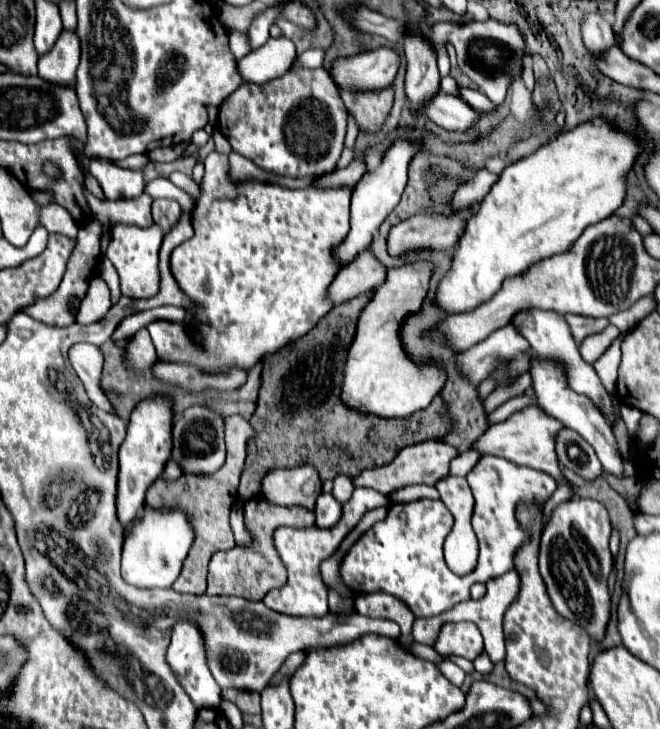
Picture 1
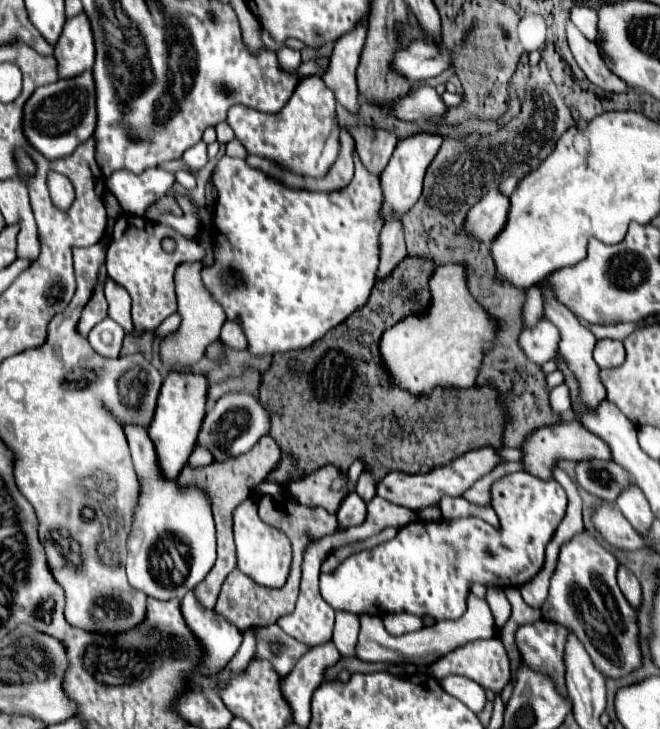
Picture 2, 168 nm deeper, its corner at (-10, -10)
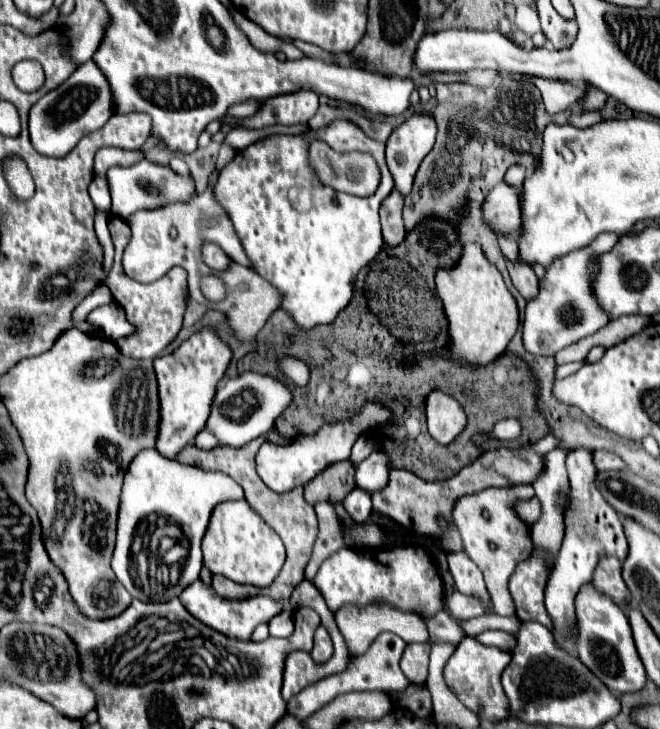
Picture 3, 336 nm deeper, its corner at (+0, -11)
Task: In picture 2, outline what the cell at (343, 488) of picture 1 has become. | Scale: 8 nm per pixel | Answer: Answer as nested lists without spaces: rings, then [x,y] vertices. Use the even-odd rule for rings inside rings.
[[[364,471],[364,473],[358,477],[356,493],[362,495],[362,499],[366,499],[366,503],[368,503],[368,501],[376,495],[376,479],[374,479],[374,475],[370,475],[368,471]]]

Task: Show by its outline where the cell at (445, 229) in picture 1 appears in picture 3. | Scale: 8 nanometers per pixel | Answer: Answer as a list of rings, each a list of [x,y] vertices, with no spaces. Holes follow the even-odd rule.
[[[500,182],[492,188],[482,204],[482,216],[492,224],[496,234],[504,232],[504,236],[518,236],[520,230],[520,204],[518,190]]]

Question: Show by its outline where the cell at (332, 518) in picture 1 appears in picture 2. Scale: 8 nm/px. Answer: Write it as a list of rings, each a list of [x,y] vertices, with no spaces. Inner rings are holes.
[[[352,491],[352,493],[342,501],[342,505],[340,505],[336,517],[338,517],[338,523],[340,523],[342,527],[346,527],[346,529],[348,529],[348,527],[354,527],[354,525],[362,525],[364,519],[366,519],[366,503],[360,499],[358,493]]]

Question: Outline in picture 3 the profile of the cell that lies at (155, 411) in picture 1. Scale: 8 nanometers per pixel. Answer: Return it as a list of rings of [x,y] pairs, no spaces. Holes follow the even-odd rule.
[[[204,328],[202,332],[190,336],[176,352],[154,360],[154,370],[158,376],[158,398],[160,398],[156,450],[160,454],[172,460],[184,446],[194,442],[196,434],[206,424],[216,384],[224,376],[230,358],[232,358],[230,348],[224,342],[220,342],[220,338],[212,330]]]

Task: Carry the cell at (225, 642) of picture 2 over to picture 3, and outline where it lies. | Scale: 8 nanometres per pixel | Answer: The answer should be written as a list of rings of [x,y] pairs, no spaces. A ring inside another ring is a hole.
[[[196,580],[194,584],[190,584],[178,598],[184,604],[184,608],[188,608],[188,612],[192,612],[192,616],[196,616],[196,620],[200,620],[202,624],[208,624],[212,630],[216,630],[224,636],[232,636],[236,640],[250,640],[250,636],[258,624],[268,622],[270,618],[274,618],[280,612],[292,610],[288,600],[272,600],[268,596],[254,596],[248,600],[224,600],[212,588],[206,588],[202,584],[202,580]]]

